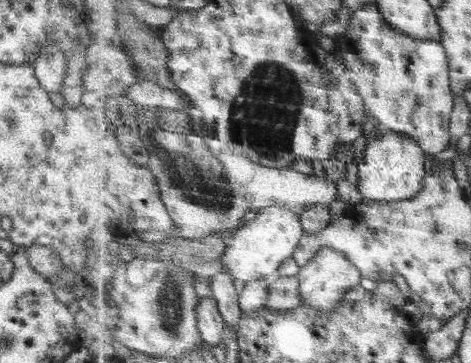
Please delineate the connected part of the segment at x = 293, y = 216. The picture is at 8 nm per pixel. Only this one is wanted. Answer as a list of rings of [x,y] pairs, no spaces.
[[[280,205],[257,212],[257,217],[253,221],[245,223],[234,233],[232,245],[228,247],[222,259],[224,267],[236,278],[240,292],[248,282],[262,278],[276,278],[280,266],[287,259],[295,257],[296,250],[306,235],[301,213]]]

